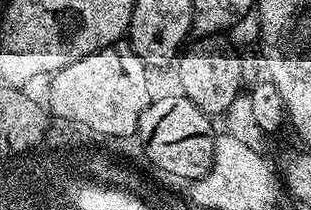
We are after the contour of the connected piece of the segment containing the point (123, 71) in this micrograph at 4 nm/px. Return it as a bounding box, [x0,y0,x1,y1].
[53,44,150,138]

